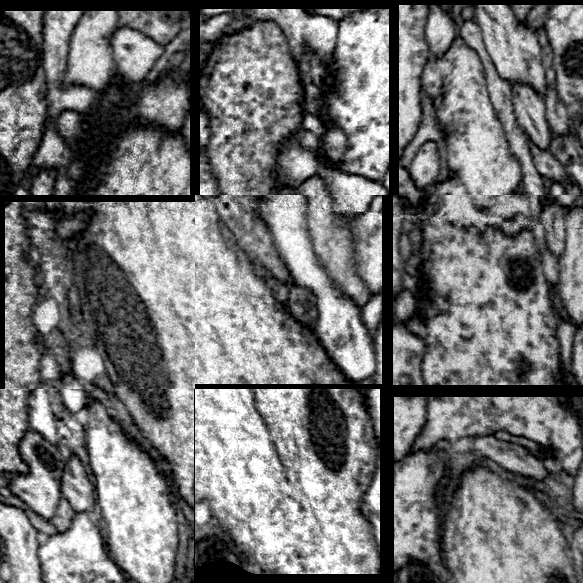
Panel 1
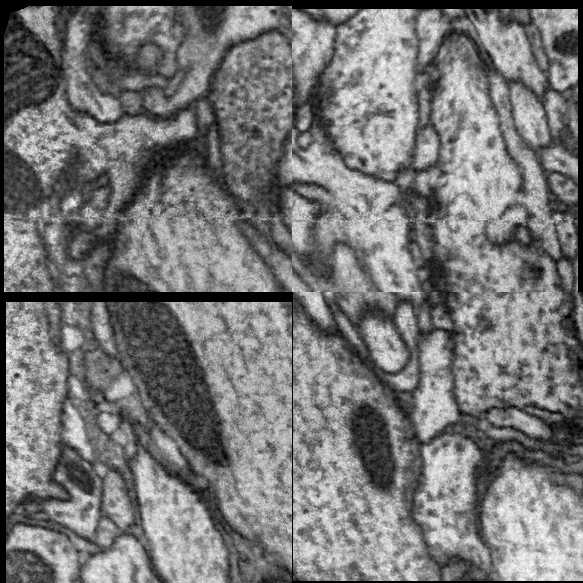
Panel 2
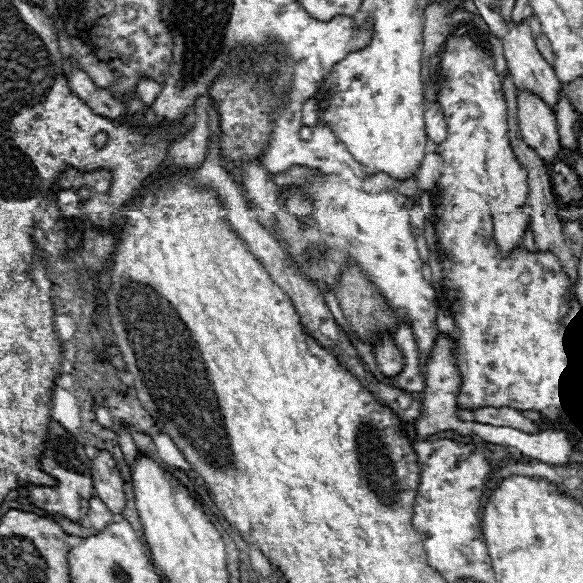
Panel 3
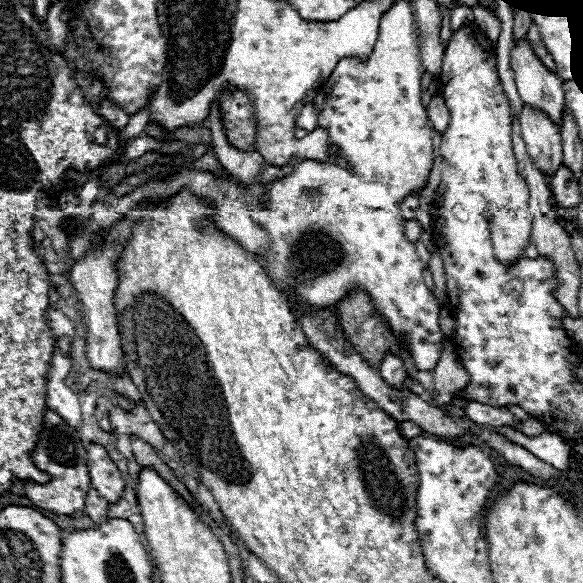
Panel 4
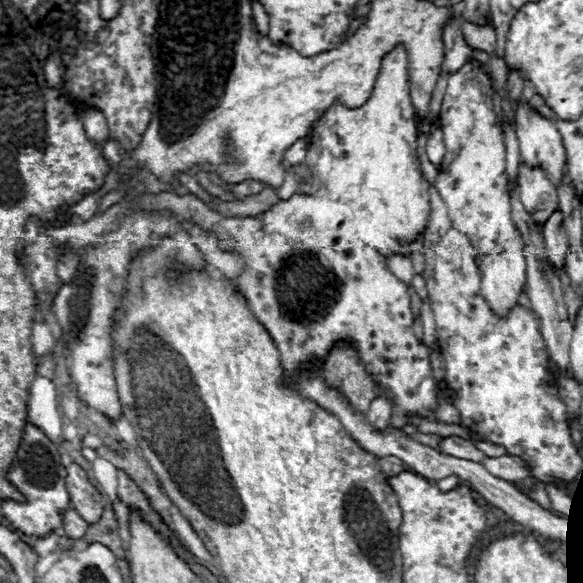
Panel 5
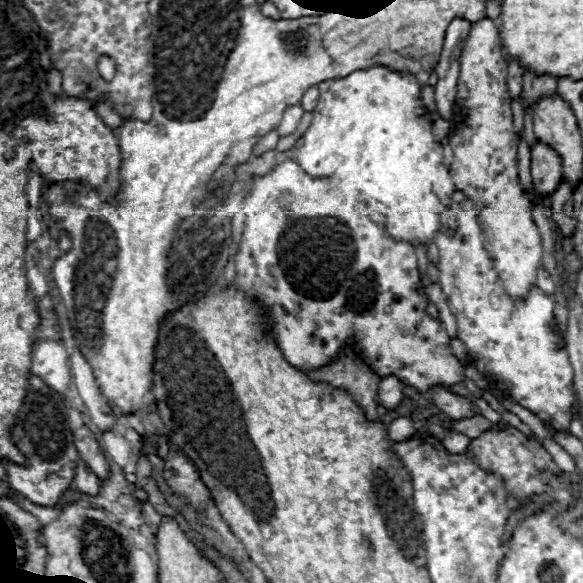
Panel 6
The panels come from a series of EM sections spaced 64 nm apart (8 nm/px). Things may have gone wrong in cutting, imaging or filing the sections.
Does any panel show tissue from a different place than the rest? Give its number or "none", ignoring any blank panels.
none

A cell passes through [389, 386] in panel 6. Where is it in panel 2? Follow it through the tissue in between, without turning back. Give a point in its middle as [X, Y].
[389, 352]

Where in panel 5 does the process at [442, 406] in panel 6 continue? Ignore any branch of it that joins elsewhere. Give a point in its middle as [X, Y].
[464, 449]

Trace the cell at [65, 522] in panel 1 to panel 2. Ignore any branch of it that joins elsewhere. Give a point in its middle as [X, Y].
[107, 532]

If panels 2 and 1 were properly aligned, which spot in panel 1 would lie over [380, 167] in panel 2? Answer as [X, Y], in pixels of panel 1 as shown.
[375, 172]

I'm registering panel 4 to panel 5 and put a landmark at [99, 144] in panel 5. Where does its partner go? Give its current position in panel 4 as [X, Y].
[104, 117]

